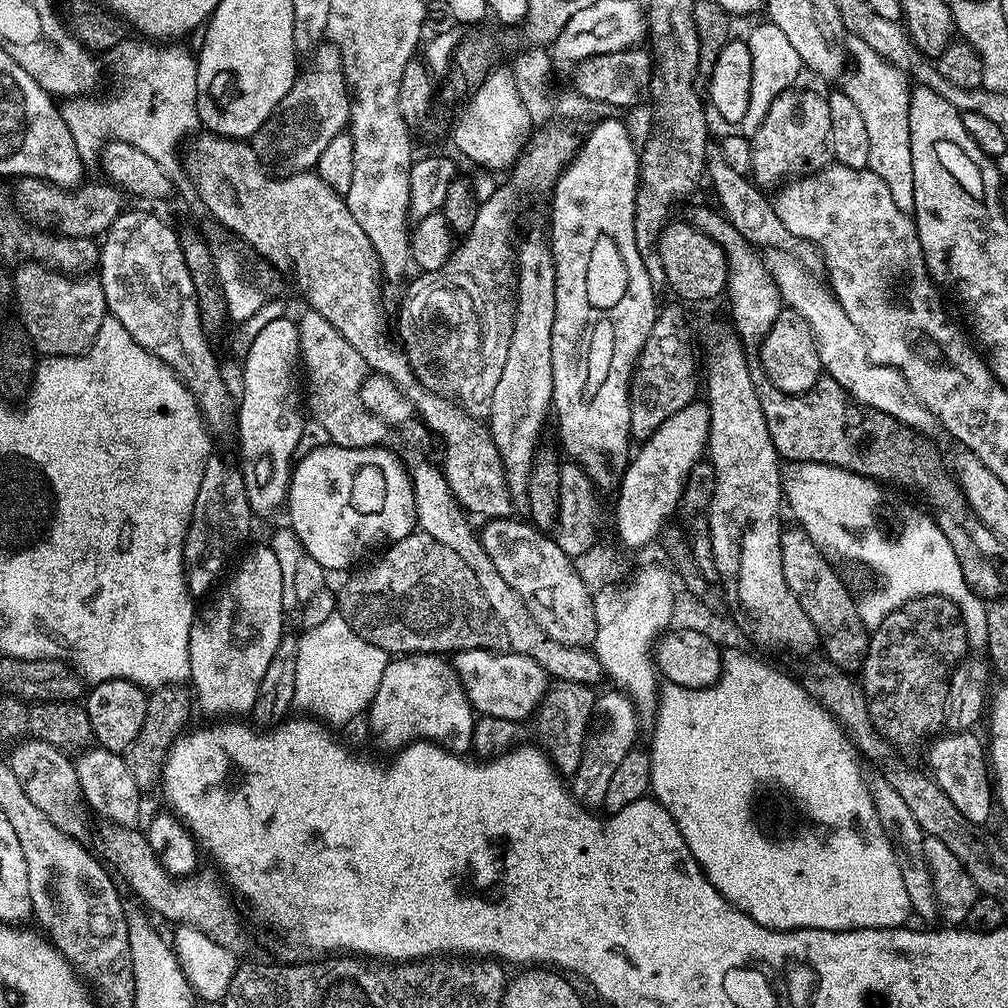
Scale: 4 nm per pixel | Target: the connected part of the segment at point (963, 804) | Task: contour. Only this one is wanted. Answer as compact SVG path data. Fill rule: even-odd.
M969 730L941 735L931 745L933 748L927 767L932 779L946 794L946 798L950 798L954 806L958 806L958 811L965 818L970 818L970 822L984 826L989 823L987 820L992 816L992 808L994 812L994 780L990 775L990 756L986 751L985 741L983 744L976 734L975 731Z

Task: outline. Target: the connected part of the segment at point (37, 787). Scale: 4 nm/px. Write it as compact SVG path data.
M35 738L19 743L15 748L10 763L16 776L24 783L30 801L63 831L71 835L80 833L78 831L85 828L92 816L84 799L76 765L71 759L68 761L69 753Z

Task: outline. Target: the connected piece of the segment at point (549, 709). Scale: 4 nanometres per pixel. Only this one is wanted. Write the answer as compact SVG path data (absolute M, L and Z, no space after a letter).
M556 680L549 687L540 707L534 713L536 732L540 735L539 747L543 749L549 760L556 765L561 777L571 778L576 775L578 766L582 762L584 741L590 735L588 723L594 720L597 693L587 684Z

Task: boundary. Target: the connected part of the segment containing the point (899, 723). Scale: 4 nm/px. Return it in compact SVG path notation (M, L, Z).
M916 596L905 604L903 601L881 620L884 621L877 628L871 629L868 653L862 669L862 687L864 697L868 699L872 725L893 749L916 748L924 743L927 745L945 727L948 683L968 652L968 628L964 625L964 616L959 606L944 596Z

